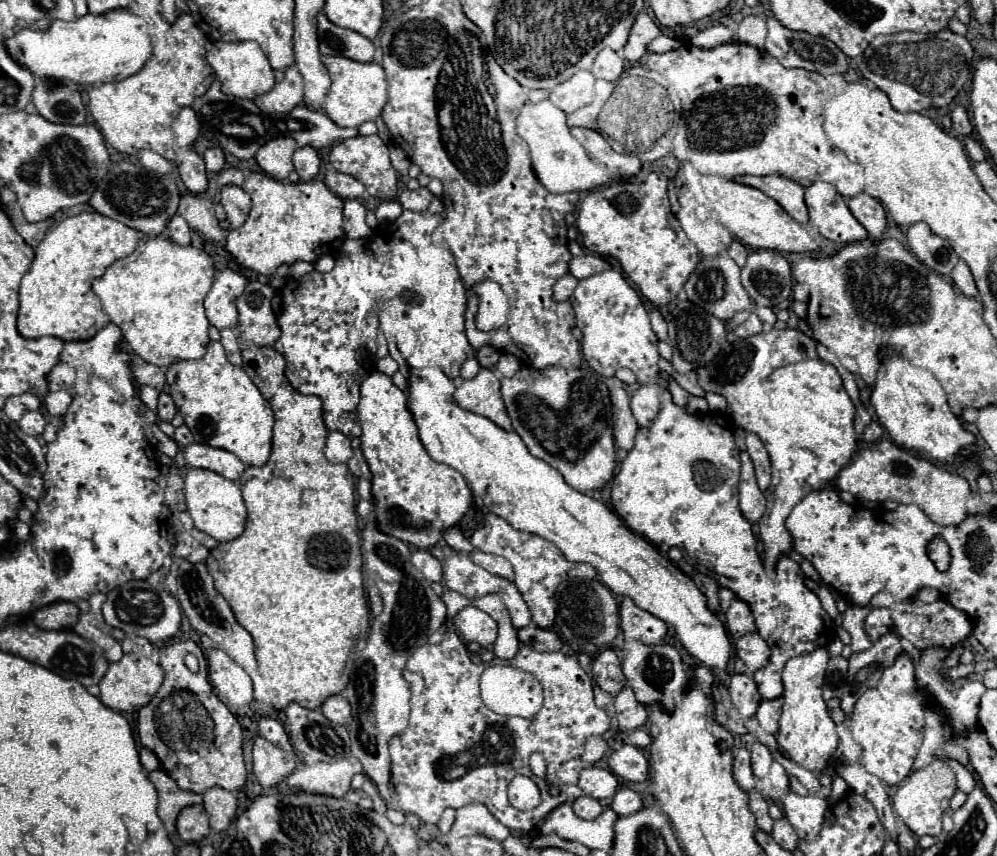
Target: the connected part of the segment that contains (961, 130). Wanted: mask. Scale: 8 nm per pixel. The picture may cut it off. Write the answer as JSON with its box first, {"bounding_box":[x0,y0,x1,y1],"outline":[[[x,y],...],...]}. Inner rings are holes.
{"bounding_box":[950,104,974,136],"outline":[[[956,104],[956,108],[950,114],[953,128],[959,135],[970,136],[974,131],[974,124],[966,112],[964,106]]]}

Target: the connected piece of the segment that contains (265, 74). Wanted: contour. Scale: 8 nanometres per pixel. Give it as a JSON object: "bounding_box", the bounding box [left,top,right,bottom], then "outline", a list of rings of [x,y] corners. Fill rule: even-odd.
{"bounding_box":[204,40,276,98],"outline":[[[206,40],[204,44],[208,52],[208,64],[218,74],[222,82],[222,92],[238,98],[256,98],[270,92],[276,84],[274,68],[270,66],[266,54],[256,42],[214,42]]]}

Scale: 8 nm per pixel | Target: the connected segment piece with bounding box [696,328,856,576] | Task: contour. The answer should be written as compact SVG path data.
M770 328L758 332L746 340L730 344L726 350L718 352L718 358L708 366L698 368L696 382L706 392L718 392L728 400L728 414L734 416L734 424L756 434L772 460L772 484L768 488L768 508L758 522L760 540L766 546L766 572L772 576L774 562L780 554L786 554L792 544L792 536L784 526L790 510L810 492L818 490L822 484L832 480L840 468L846 464L850 454L856 448L856 432L852 426L854 404L848 394L842 390L842 380L838 370L820 360L816 354L816 342L806 336L802 330L794 328Z

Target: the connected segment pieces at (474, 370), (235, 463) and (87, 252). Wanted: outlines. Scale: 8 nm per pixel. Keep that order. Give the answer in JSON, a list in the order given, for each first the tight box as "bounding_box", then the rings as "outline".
[{"bounding_box":[460,358,480,378],"outline":[[[468,358],[464,364],[462,364],[462,370],[460,370],[460,378],[474,378],[480,370],[480,362],[476,358]]]},{"bounding_box":[186,444,246,480],"outline":[[[190,444],[186,448],[186,462],[192,468],[206,468],[218,472],[228,480],[238,480],[246,468],[246,464],[236,454],[206,444]]]},{"bounding_box":[18,214,142,340],"outline":[[[78,214],[50,228],[42,242],[34,248],[30,270],[20,282],[18,332],[24,338],[56,336],[62,340],[92,338],[110,324],[102,310],[100,298],[92,292],[94,278],[100,278],[114,260],[122,260],[134,252],[142,232],[124,226],[102,214]]]}]

